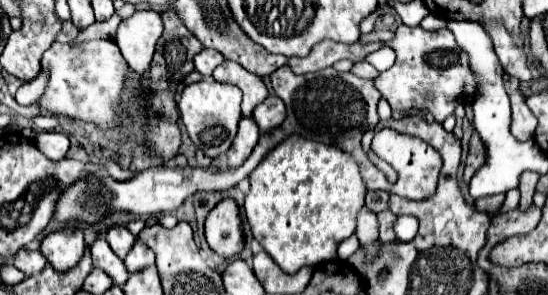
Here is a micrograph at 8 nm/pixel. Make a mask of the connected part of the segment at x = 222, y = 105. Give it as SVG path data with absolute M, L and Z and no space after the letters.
M202 79L198 83L184 87L180 101L178 101L180 119L186 125L186 131L192 139L192 143L198 149L202 149L208 157L218 157L220 153L230 149L230 145L236 137L238 121L242 117L240 99L242 99L242 91L236 85L220 83L216 79Z

